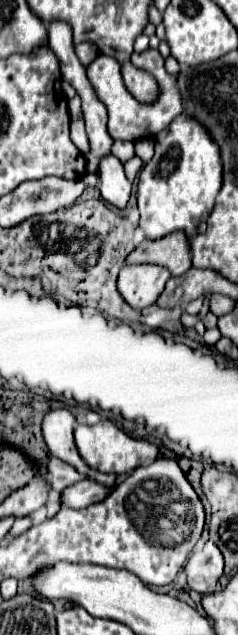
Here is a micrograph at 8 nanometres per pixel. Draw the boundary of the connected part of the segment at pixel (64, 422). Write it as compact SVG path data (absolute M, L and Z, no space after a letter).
M57 409L49 411L43 419L43 437L45 443L51 451L51 455L59 457L61 461L73 465L79 473L83 473L91 481L99 481L101 485L113 485L117 475L107 475L107 473L97 473L85 461L81 459L75 439L73 439L73 427L75 427L75 417L67 409Z

